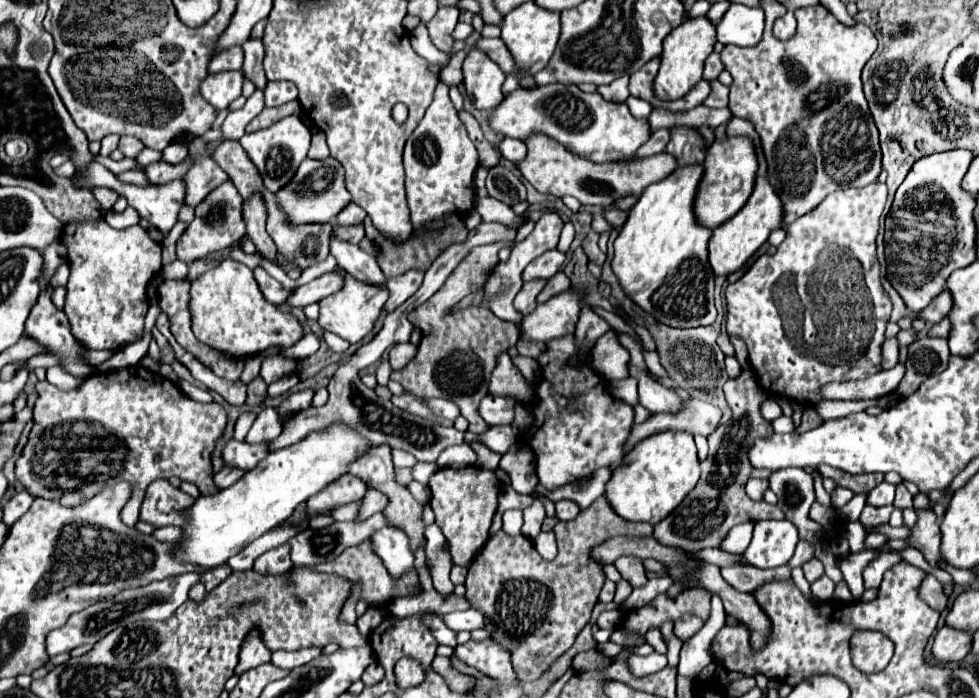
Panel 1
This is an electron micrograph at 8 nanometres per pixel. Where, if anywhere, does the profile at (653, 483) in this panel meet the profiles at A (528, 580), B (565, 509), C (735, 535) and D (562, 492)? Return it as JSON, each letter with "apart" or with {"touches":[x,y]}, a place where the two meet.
{"A":{"touches":[622,516]},"B":"apart","C":"apart","D":{"touches":[607,483]}}

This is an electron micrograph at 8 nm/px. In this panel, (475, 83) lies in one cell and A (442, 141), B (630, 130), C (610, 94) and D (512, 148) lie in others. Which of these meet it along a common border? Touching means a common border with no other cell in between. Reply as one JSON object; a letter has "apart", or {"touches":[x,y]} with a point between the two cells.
{"A":"apart","B":{"touches":[500,102]},"C":"apart","D":"apart"}

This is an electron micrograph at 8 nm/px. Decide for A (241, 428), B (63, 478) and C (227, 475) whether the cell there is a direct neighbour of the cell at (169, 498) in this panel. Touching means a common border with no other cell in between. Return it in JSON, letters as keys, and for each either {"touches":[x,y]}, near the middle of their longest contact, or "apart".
{"A":"apart","B":{"touches":[145,493]},"C":"apart"}

